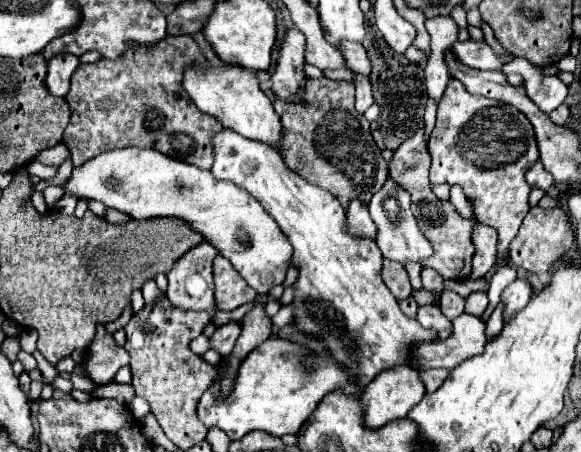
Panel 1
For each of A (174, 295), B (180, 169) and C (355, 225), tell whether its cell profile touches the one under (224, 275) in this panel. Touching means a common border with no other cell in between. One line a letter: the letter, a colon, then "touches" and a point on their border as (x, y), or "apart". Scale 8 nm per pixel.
A: touches (213, 281)
B: touches (239, 273)
C: apart

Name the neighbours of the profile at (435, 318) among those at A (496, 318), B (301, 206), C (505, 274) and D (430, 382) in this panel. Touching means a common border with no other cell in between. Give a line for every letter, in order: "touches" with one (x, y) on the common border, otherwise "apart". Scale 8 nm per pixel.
A: apart
B: touches (426, 328)
C: apart
D: apart

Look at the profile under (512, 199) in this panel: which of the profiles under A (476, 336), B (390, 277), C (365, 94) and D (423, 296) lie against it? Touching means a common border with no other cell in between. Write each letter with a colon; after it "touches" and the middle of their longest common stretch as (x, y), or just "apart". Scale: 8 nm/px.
A: apart
B: apart
C: apart
D: apart

